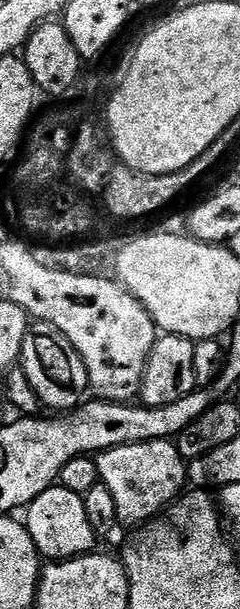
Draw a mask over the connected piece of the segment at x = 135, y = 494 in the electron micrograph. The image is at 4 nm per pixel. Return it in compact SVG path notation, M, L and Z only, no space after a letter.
M171 440L112 447L108 451L99 452L95 462L99 480L110 489L118 509L118 521L123 526L136 527L149 522L169 506L187 484L187 462Z

